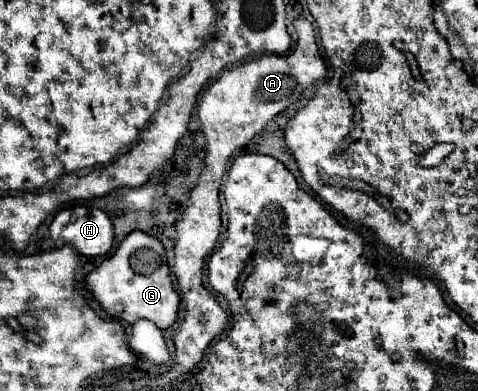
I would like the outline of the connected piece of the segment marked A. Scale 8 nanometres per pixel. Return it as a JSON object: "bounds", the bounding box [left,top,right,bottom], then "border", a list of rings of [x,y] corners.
{"bounds":[174,18,326,374],"border":[[[298,18],[294,22],[296,32],[298,32],[298,42],[292,54],[288,56],[274,56],[274,54],[266,54],[260,58],[254,58],[246,64],[240,64],[236,68],[226,70],[220,80],[216,80],[198,100],[198,118],[202,124],[202,134],[206,138],[206,160],[204,160],[204,170],[198,178],[198,184],[190,190],[190,202],[182,214],[182,218],[176,222],[176,246],[174,246],[174,274],[178,280],[178,290],[184,298],[186,304],[186,316],[184,322],[180,324],[180,330],[174,336],[174,370],[178,374],[184,374],[188,370],[192,370],[204,356],[204,350],[210,346],[210,342],[222,334],[224,324],[226,324],[226,312],[220,308],[220,304],[216,302],[216,298],[202,286],[202,266],[204,266],[204,258],[214,250],[222,222],[220,222],[220,180],[226,172],[226,162],[228,158],[238,150],[244,148],[258,132],[264,130],[264,126],[282,110],[286,110],[288,106],[292,106],[294,102],[298,102],[302,98],[302,94],[306,92],[308,86],[312,86],[316,80],[322,80],[326,76],[326,66],[324,60],[320,58],[318,46],[316,46],[316,32],[312,28],[312,24],[306,18]]]}

